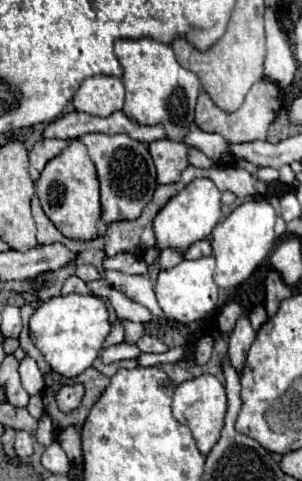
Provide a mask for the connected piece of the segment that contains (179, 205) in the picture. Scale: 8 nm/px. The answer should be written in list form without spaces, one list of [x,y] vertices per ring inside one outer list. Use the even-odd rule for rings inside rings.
[[[197,178],[193,182],[189,182],[185,186],[185,190],[181,190],[177,196],[173,196],[155,216],[153,220],[153,230],[155,230],[155,238],[157,238],[157,248],[165,250],[165,248],[173,248],[179,252],[185,252],[193,242],[199,242],[203,238],[211,236],[213,226],[219,222],[221,218],[221,192],[217,190],[217,186],[207,180],[207,178]]]

